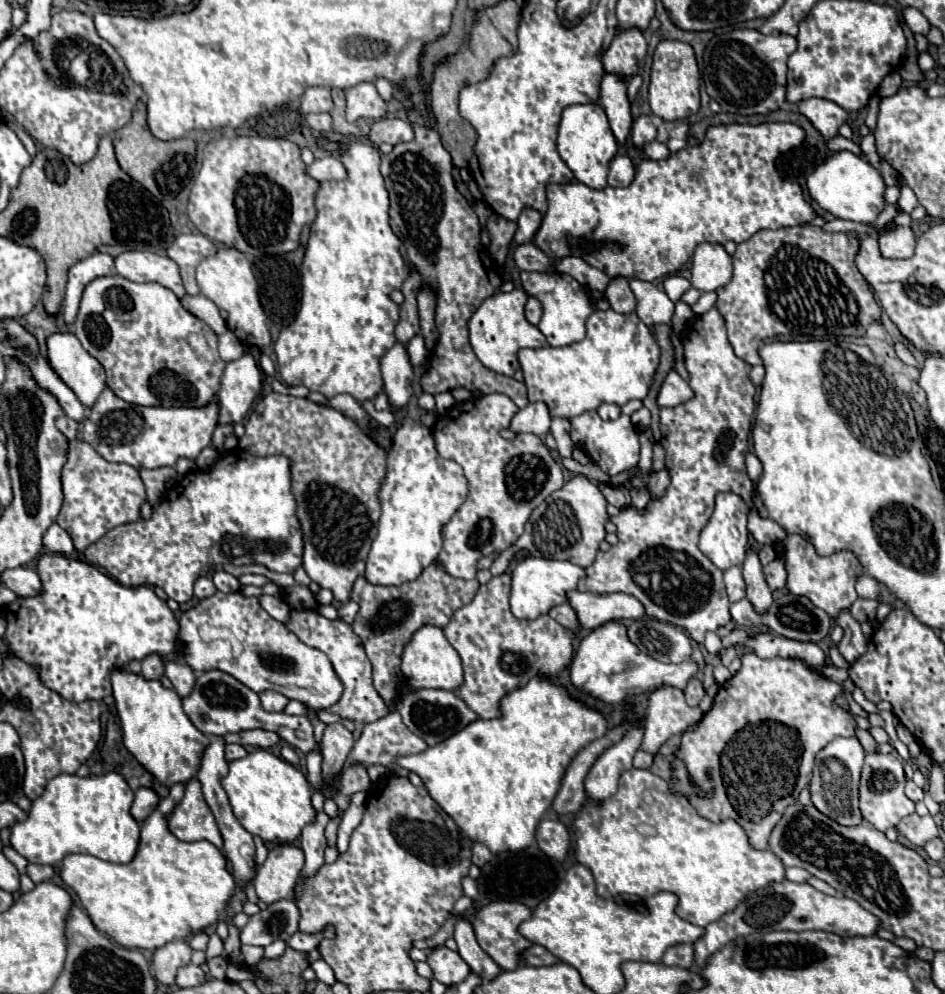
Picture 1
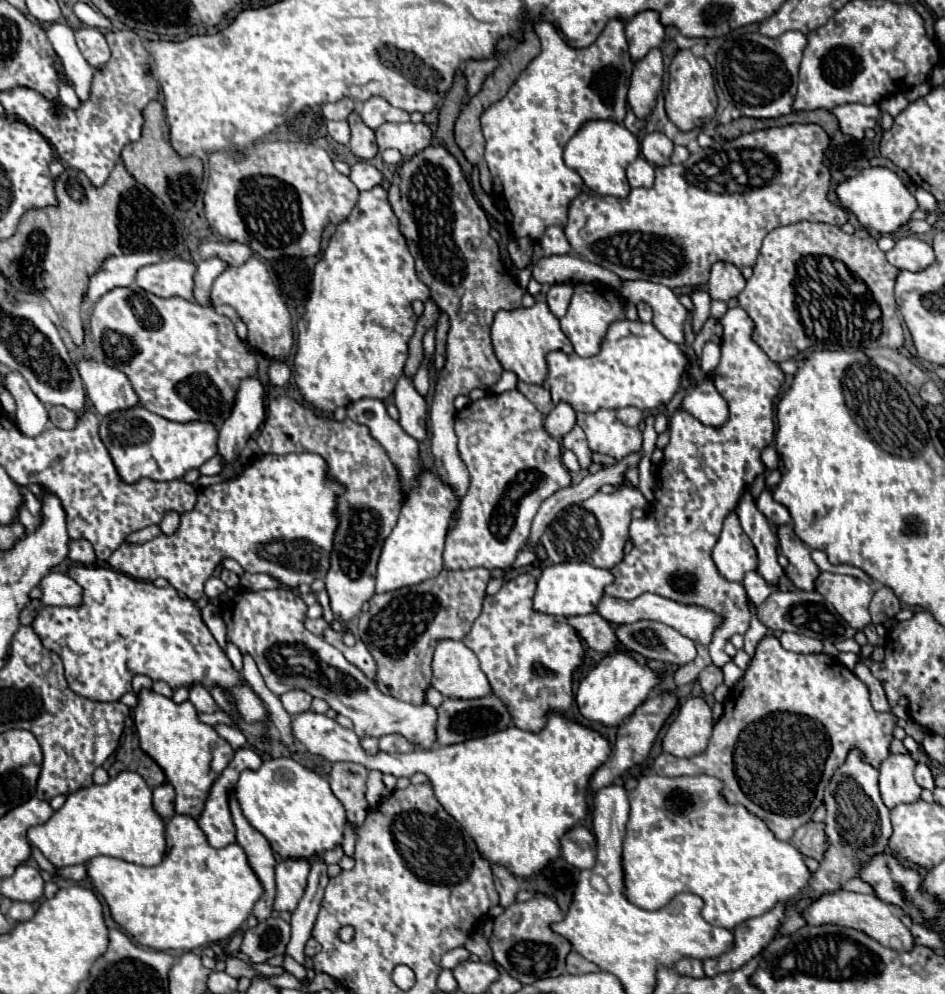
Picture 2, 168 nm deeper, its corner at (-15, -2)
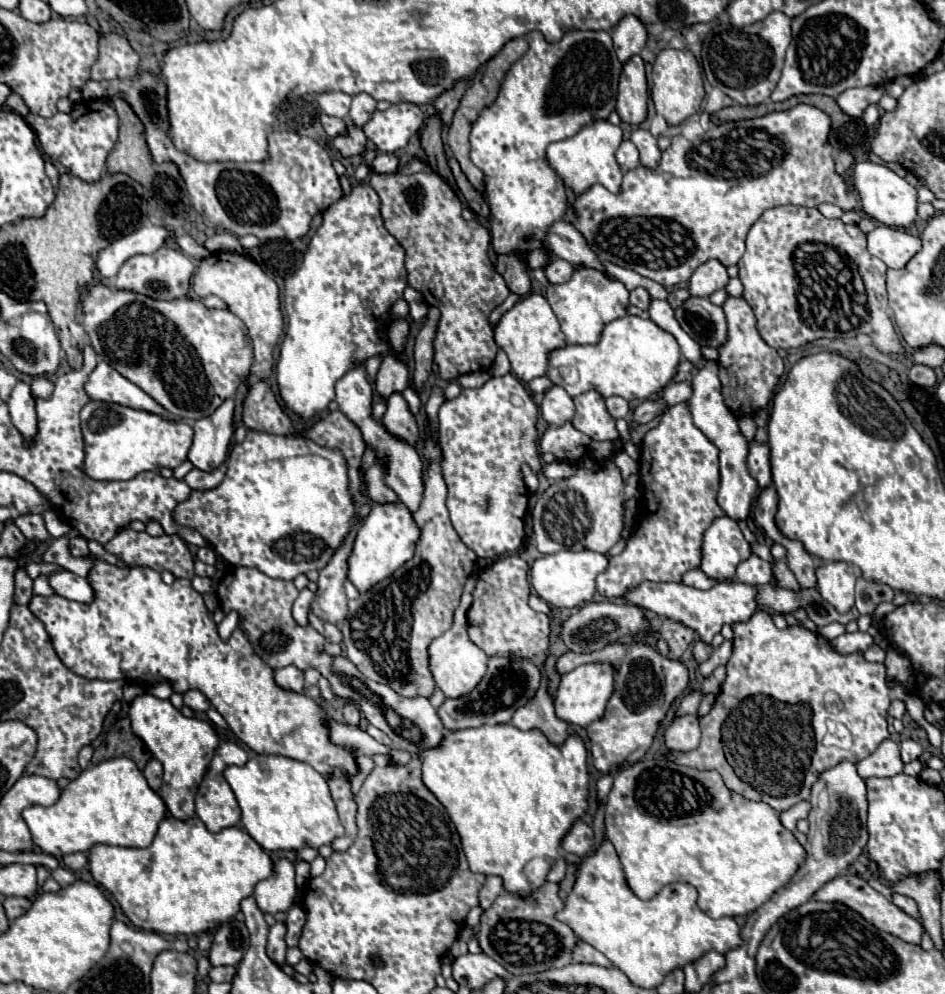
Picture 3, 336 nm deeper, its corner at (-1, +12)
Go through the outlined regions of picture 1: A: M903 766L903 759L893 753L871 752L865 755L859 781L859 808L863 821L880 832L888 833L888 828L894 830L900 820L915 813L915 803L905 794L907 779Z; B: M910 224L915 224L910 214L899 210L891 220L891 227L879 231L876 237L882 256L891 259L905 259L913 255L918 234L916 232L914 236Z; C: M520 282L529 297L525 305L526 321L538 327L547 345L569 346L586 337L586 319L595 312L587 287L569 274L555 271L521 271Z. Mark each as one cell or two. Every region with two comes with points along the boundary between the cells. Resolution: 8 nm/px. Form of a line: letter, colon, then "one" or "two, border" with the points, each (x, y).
A: one
B: one
C: two, border (529, 297), (532, 296), (540, 304), (541, 316), (537, 325)

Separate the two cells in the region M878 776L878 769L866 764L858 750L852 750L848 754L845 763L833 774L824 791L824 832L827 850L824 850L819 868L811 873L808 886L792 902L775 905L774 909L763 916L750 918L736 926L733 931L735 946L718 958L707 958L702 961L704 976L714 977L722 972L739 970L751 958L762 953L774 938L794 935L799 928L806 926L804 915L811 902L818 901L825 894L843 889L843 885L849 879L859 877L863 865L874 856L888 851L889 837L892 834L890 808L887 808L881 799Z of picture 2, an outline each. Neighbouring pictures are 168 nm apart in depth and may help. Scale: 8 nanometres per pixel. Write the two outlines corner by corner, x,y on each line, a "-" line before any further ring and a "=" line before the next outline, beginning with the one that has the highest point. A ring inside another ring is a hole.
852,750
845,763
831,777
824,791
827,850
824,850
819,868
811,873
808,886
785,907
777,937
794,935
799,928
806,926
804,915
811,902
818,901
825,894
843,889
849,879
859,877
863,865
874,856
888,851
889,837
892,834
890,808
881,799
878,776
878,769
866,764
858,750
=
788,903
775,905
763,916
750,918
736,926
733,931
735,946
718,958
707,958
702,961
704,976
714,977
722,972
739,970
751,958
762,953
771,940
777,937
784,910

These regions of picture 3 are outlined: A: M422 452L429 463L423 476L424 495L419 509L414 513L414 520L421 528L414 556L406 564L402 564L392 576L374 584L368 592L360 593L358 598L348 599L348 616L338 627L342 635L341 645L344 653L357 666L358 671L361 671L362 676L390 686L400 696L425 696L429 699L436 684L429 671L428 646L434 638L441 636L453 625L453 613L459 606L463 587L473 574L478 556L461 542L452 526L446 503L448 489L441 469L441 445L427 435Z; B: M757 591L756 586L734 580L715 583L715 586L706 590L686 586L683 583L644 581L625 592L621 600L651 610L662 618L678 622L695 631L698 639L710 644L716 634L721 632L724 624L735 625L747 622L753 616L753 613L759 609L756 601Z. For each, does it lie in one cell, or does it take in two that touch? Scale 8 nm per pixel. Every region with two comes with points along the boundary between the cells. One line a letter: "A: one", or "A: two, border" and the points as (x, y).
A: one
B: one

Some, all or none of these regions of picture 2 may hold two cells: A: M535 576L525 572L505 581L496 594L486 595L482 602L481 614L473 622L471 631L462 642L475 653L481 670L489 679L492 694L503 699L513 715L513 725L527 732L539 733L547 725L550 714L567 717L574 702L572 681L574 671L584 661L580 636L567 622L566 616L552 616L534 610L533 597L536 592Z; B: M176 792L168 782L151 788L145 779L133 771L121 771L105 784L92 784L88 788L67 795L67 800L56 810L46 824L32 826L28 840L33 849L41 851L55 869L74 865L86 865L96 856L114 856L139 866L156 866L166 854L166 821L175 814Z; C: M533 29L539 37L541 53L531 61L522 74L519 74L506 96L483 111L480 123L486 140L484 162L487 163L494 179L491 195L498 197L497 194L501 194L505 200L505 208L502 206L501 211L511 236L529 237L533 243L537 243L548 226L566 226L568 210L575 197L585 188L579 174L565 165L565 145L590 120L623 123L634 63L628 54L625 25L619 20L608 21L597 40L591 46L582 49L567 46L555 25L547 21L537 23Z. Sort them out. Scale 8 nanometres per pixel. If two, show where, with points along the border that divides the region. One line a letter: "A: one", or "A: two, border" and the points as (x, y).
A: one
B: two, border (152, 788), (152, 805), (154, 810), (165, 821)
C: one

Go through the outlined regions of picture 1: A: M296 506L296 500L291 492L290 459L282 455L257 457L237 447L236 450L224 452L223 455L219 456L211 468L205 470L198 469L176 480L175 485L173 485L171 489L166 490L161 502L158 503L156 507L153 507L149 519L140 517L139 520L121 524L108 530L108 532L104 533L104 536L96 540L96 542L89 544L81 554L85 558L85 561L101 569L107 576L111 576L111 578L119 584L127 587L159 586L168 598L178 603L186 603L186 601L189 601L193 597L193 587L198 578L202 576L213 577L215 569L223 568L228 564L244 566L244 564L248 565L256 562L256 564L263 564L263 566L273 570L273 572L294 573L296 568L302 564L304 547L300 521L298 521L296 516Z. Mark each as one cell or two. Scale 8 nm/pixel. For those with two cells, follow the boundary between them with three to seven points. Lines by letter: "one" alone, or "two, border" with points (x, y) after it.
A: one

